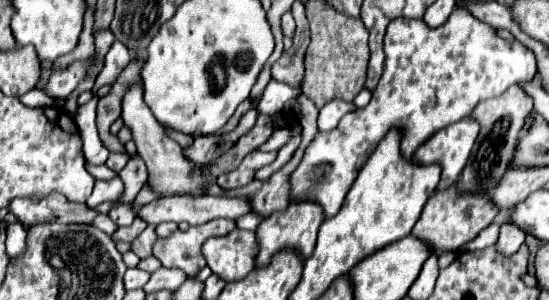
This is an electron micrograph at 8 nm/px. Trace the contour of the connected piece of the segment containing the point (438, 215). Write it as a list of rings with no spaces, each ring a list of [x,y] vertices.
[[[452,186],[448,190],[434,192],[428,198],[416,226],[412,228],[412,236],[422,240],[424,244],[428,244],[432,248],[434,256],[442,256],[444,252],[454,252],[460,246],[464,246],[466,242],[474,240],[492,222],[492,218],[496,214],[498,214],[498,210],[490,206],[488,194],[460,194]]]

